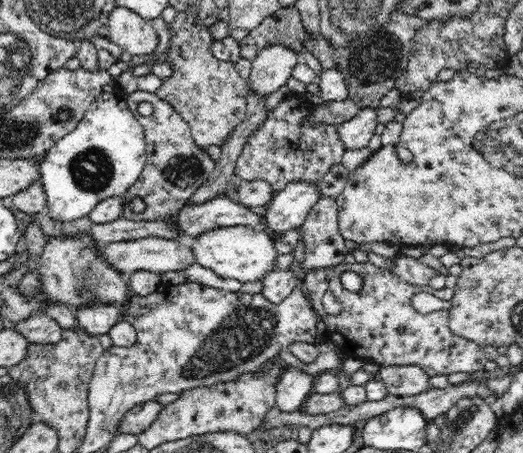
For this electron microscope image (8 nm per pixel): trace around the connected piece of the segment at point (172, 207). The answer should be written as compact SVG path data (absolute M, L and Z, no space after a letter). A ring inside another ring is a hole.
M141 90L127 95L126 102L135 119L143 126L148 159L137 183L134 183L133 187L123 195L125 198L123 216L132 220L166 219L167 216L181 211L181 208L189 203L190 196L210 178L215 162L207 151L197 146L190 128L182 122L177 110L169 102L161 99L157 94ZM141 101L149 101L153 104L154 111L151 115L139 114L137 107ZM133 199L141 199L145 203L143 211L137 212L128 207Z

